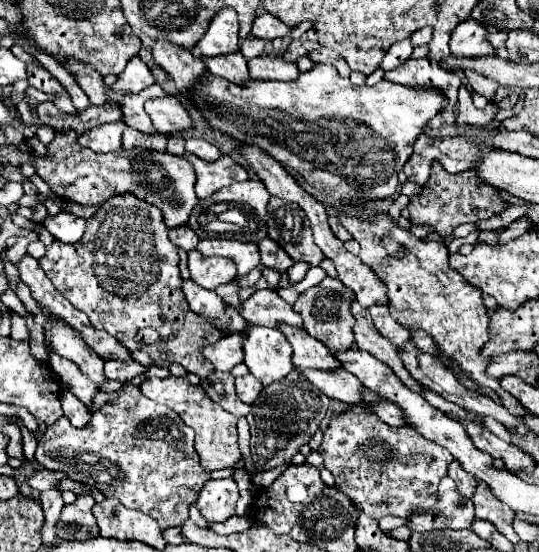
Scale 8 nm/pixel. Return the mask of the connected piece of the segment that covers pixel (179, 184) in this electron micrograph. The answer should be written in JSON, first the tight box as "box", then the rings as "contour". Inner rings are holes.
{"box":[27,131,197,227],"contour":[[[75,131],[57,133],[53,143],[47,145],[47,155],[43,159],[35,159],[31,153],[27,155],[29,163],[35,165],[37,175],[49,183],[59,199],[71,199],[81,205],[99,205],[115,193],[137,193],[141,199],[157,205],[165,215],[167,227],[179,227],[187,223],[197,197],[193,191],[193,167],[185,163],[185,159],[159,153],[159,151],[143,151],[133,149],[129,153],[115,151],[115,153],[95,153],[85,151],[85,147],[77,147]]]}

